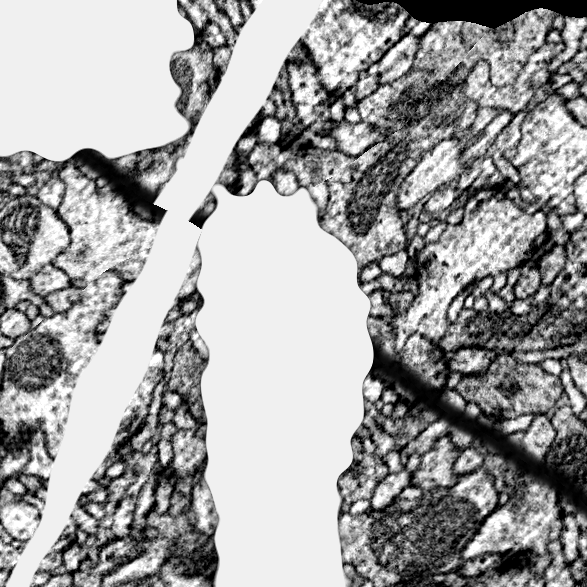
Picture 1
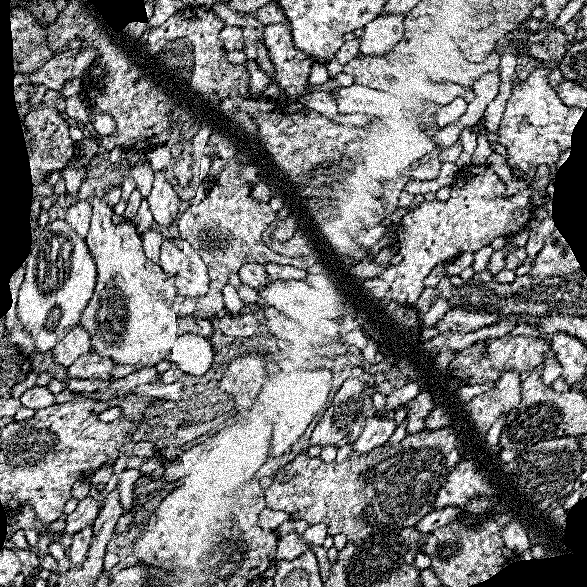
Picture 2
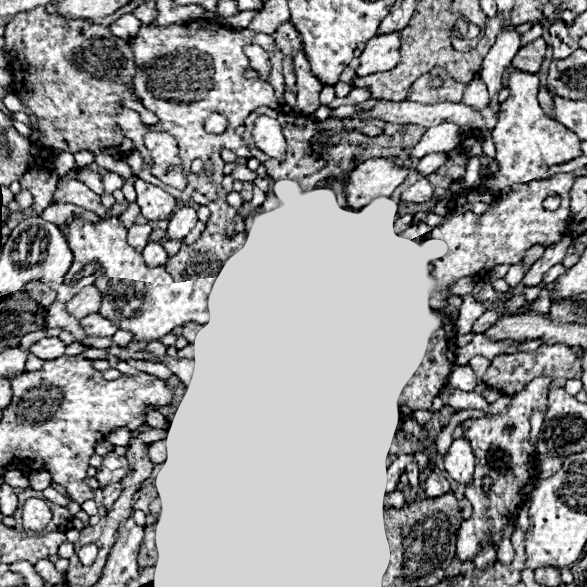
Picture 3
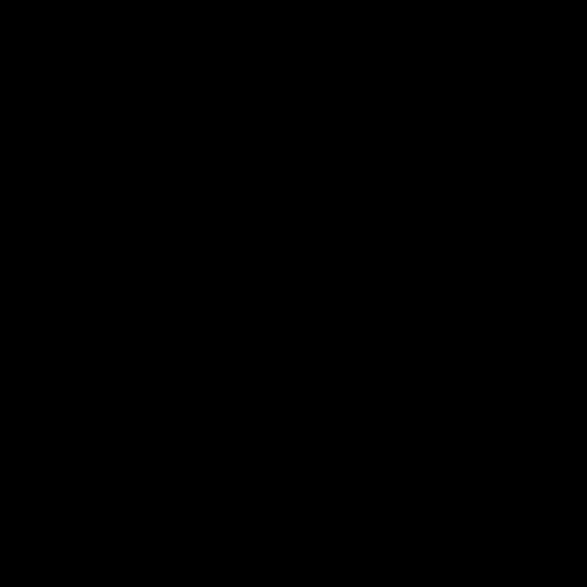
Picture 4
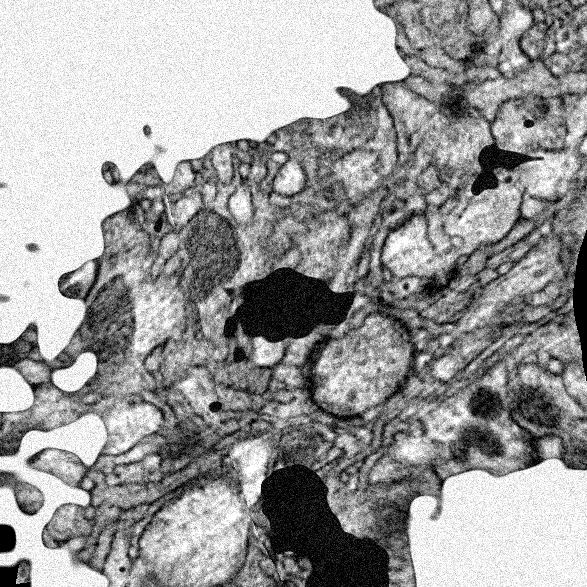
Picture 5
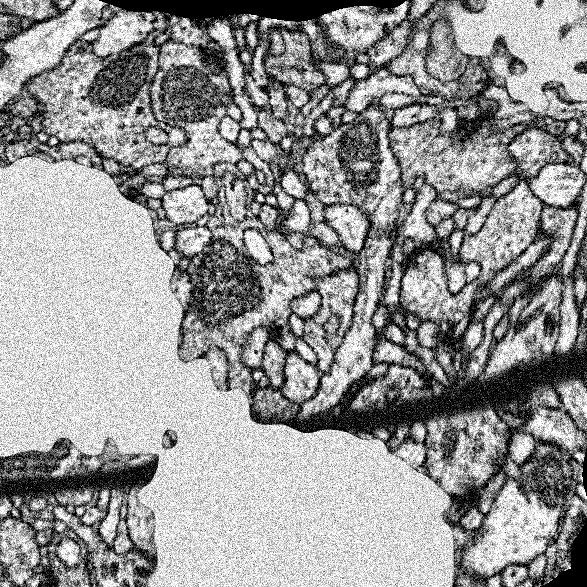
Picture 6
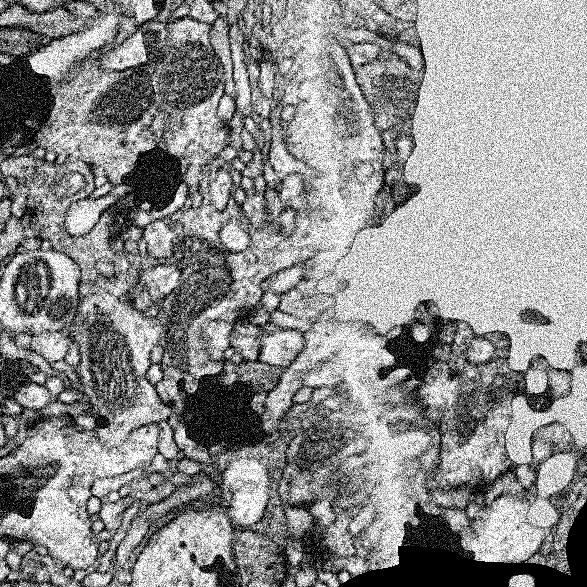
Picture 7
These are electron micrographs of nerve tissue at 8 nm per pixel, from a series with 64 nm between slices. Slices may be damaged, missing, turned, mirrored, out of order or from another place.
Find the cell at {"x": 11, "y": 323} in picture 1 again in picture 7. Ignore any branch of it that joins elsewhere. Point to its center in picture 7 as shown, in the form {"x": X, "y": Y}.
{"x": 31, "y": 396}

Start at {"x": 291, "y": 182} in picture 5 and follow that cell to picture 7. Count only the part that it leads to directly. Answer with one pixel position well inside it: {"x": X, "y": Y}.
{"x": 292, "y": 187}

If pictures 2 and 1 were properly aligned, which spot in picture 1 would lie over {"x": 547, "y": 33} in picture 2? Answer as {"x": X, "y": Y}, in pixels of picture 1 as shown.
{"x": 569, "y": 52}

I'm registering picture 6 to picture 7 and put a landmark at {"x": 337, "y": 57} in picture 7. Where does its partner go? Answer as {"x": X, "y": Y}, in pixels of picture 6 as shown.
{"x": 375, "y": 122}

